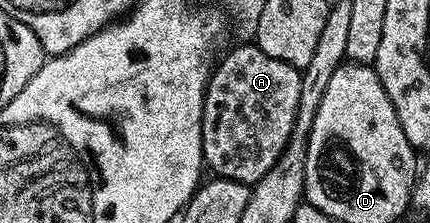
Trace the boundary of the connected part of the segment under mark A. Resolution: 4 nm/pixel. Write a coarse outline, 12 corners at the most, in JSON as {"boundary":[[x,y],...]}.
{"boundary":[[256,45],[205,87],[204,166],[252,185],[279,161],[301,71]]}

